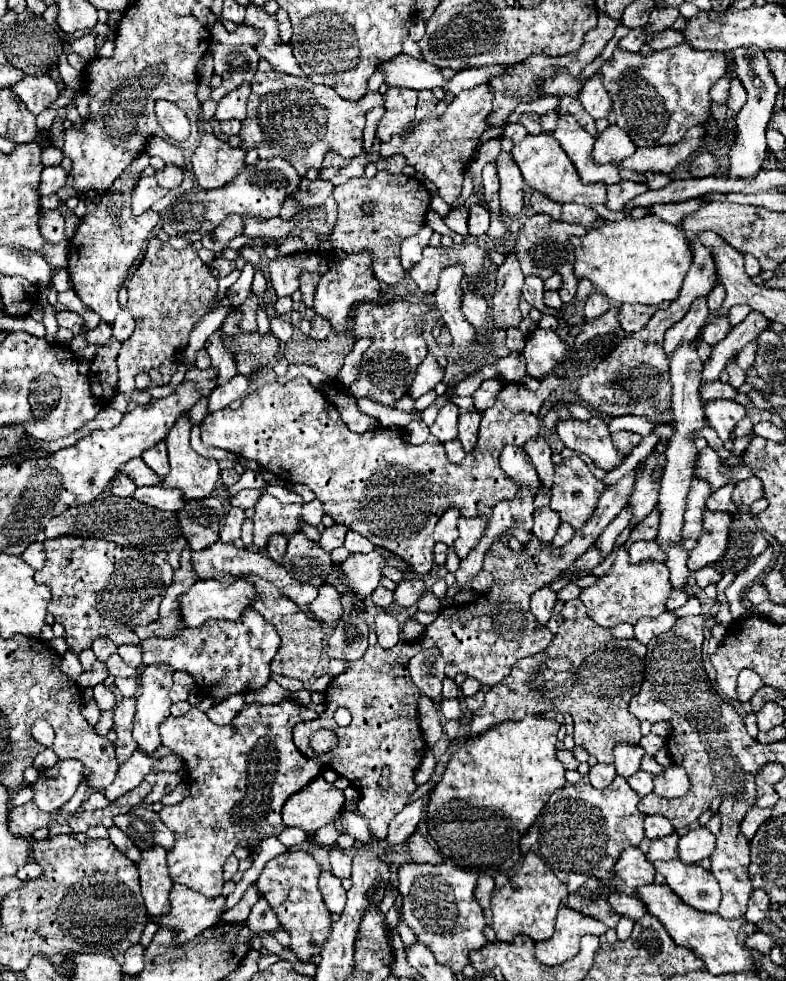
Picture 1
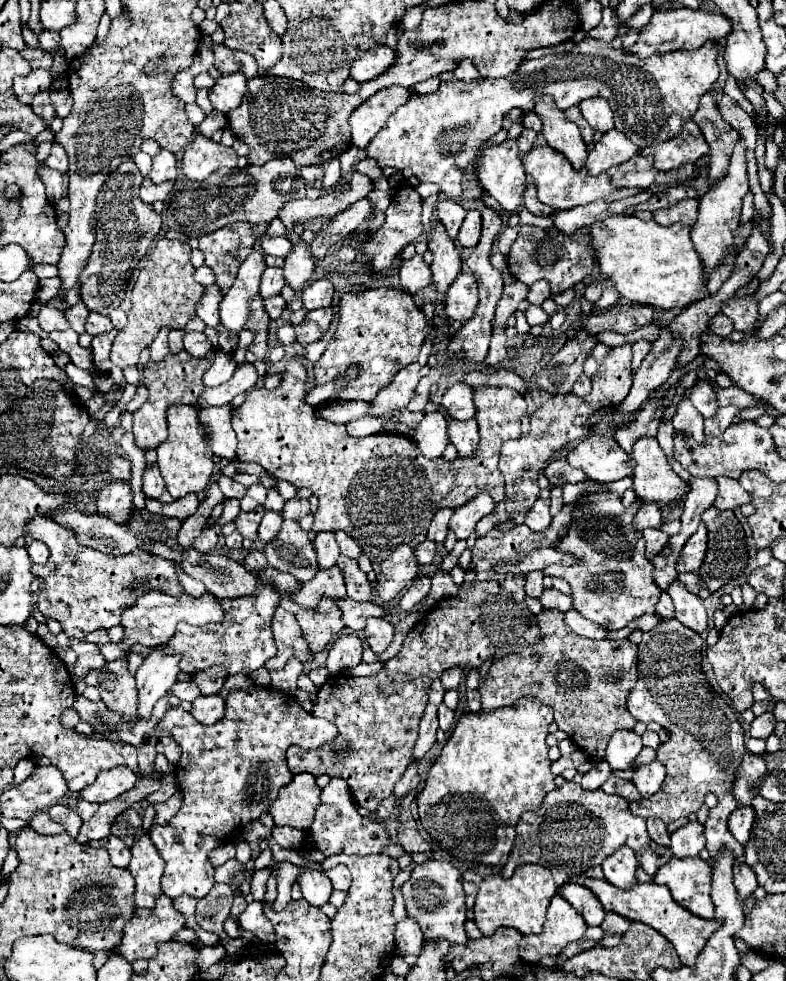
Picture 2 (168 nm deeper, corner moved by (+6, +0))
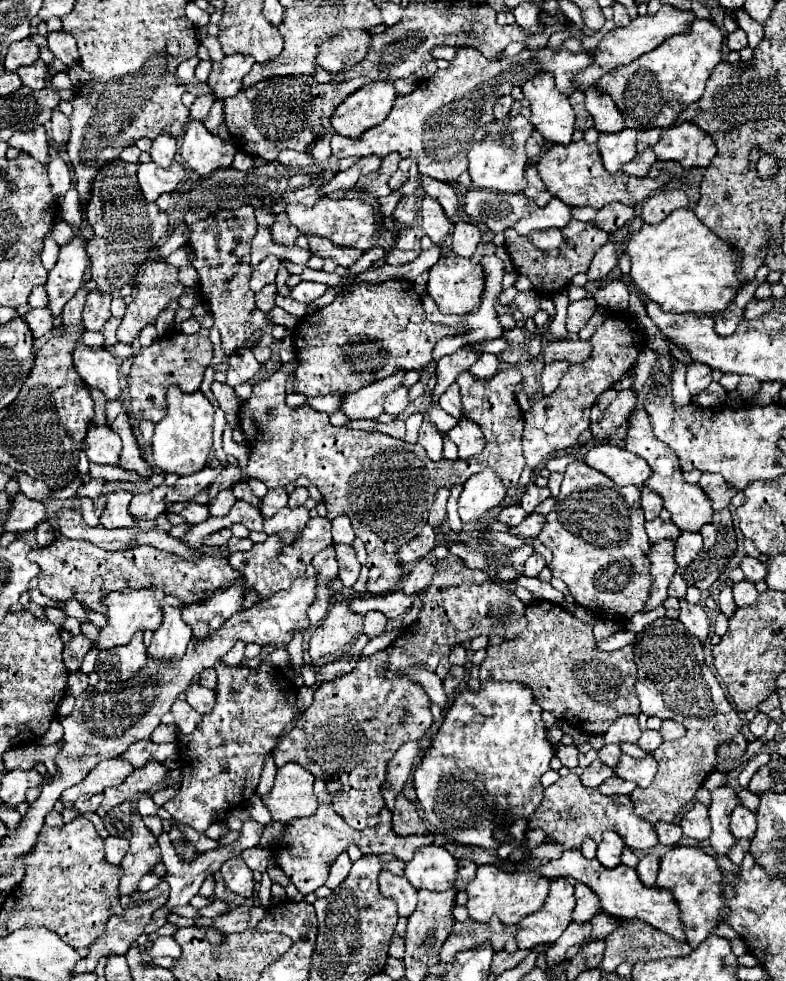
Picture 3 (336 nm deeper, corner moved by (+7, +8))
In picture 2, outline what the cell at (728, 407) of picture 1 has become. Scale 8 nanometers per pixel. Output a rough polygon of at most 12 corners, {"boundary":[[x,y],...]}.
{"boundary":[[697,380],[691,404],[705,416],[717,414],[713,386]]}

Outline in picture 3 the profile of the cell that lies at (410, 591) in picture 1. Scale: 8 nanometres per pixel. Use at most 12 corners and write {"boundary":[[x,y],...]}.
{"boundary":[[424,558],[402,580],[402,592],[414,596],[430,586],[434,560]]}

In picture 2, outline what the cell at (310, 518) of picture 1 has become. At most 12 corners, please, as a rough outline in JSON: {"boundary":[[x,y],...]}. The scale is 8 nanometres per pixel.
{"boundary":[[309,500],[285,502],[283,518],[299,522],[309,514]]}

